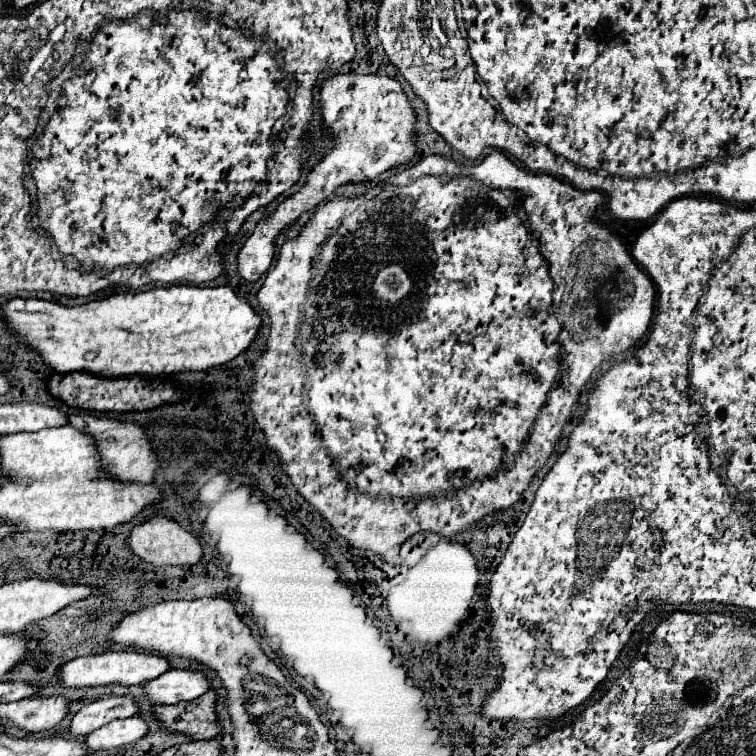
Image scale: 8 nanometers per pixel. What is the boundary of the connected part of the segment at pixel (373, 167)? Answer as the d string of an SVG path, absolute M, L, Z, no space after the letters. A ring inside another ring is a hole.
M338 74L328 78L322 86L322 116L324 124L328 124L334 136L336 148L314 166L298 194L282 202L272 216L264 218L262 224L256 226L248 238L248 244L244 244L240 250L238 272L248 282L258 282L260 276L270 268L276 238L284 228L292 226L302 216L302 212L308 212L330 198L336 188L344 184L372 182L382 172L408 164L416 154L416 110L412 108L402 84L394 78L372 74Z

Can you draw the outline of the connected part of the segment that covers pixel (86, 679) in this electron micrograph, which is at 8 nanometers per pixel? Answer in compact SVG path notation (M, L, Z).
M104 652L96 656L82 656L74 658L60 670L60 680L64 686L70 688L82 688L82 686L102 686L102 684L122 684L122 686L134 686L148 680L154 680L156 676L162 676L172 666L168 658L158 654L146 654L146 652Z

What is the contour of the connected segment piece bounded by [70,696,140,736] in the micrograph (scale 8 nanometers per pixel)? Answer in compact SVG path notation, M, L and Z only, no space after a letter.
M110 696L86 704L74 718L72 718L72 736L86 736L96 728L116 720L116 718L130 718L136 716L140 710L132 696Z

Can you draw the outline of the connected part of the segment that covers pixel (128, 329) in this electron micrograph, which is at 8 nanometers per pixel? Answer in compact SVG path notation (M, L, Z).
M170 286L170 288L154 288L154 290L148 290L148 292L136 292L136 294L130 294L130 292L122 292L122 294L114 294L114 296L108 296L108 298L102 298L102 300L94 300L94 302L88 302L88 304L82 304L82 306L60 306L56 302L46 302L46 300L24 300L24 298L14 298L10 302L4 304L4 316L6 316L6 324L12 328L12 334L26 342L32 350L40 352L42 358L58 372L58 374L68 374L68 372L74 372L74 370L88 370L92 374L98 374L98 376L128 376L128 374L148 374L148 376L160 376L160 374L176 374L176 372L184 372L184 370L206 370L206 368L212 368L212 366L220 366L220 364L226 364L230 360L234 360L236 356L240 356L242 352L246 352L252 342L256 340L258 332L260 332L260 326L262 326L262 320L260 316L252 310L248 298L242 298L238 296L232 288L228 286L220 286L220 288L198 288L198 286Z

